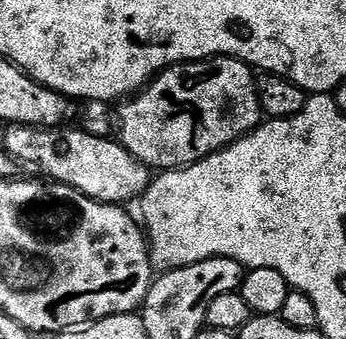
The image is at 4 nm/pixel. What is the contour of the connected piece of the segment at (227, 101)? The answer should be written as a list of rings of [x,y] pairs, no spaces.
[[[212,57],[206,61],[172,65],[124,105],[127,106],[120,111],[119,117],[117,113],[118,140],[136,159],[155,171],[170,171],[196,165],[201,159],[246,137],[265,117],[259,102],[256,74],[250,65],[235,57]]]

